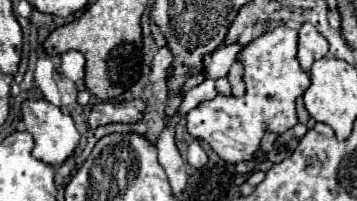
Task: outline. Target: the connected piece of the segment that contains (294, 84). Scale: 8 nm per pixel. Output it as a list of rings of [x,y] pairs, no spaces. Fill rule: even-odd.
[[[281,25],[267,31],[241,51],[245,67],[247,93],[243,97],[217,95],[213,101],[203,101],[187,113],[187,131],[195,139],[203,139],[227,163],[251,161],[259,153],[259,143],[265,129],[283,133],[297,125],[295,99],[311,85],[297,61],[297,29]]]

